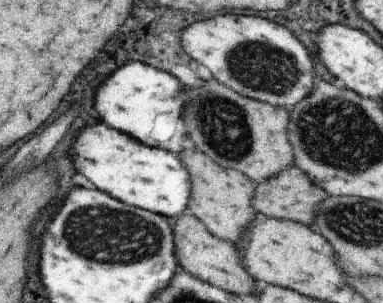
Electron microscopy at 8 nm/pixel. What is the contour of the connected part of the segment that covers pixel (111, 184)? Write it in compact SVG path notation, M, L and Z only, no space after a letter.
M94 124L84 128L72 146L74 168L88 178L94 188L128 206L148 210L171 220L186 212L190 198L190 178L182 162L171 152L140 144L126 133Z

